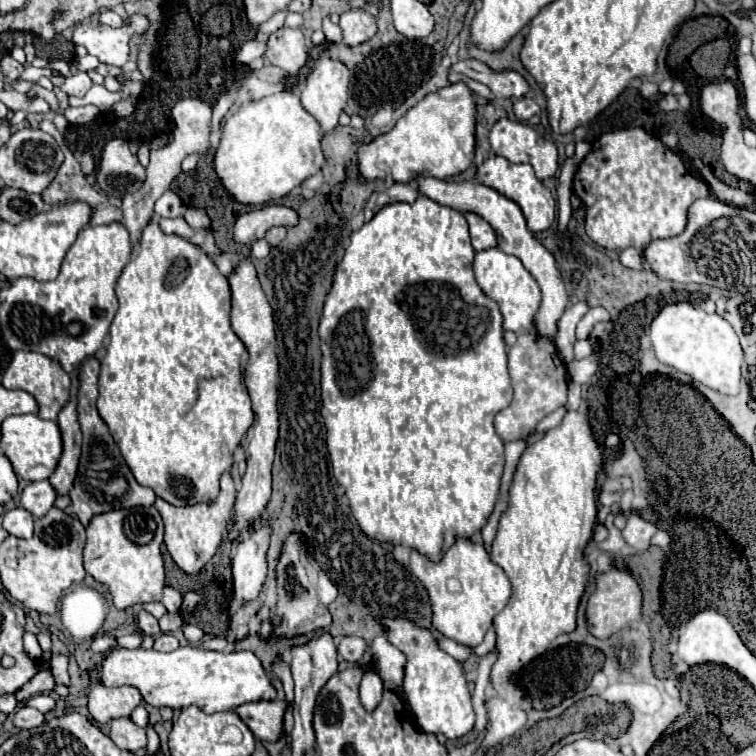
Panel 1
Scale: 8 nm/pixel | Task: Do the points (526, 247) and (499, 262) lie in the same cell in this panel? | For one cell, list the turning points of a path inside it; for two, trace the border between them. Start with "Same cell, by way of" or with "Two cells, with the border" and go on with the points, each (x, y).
Two cells, with the border (498, 246), (501, 251), (518, 257), (525, 266), (525, 269), (535, 277), (535, 281), (537, 281), (542, 291), (541, 302)

